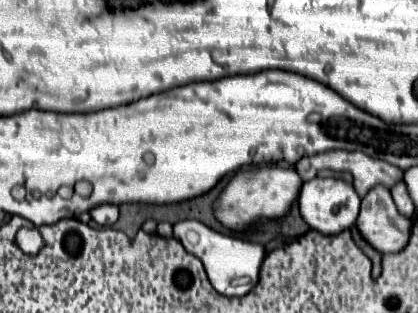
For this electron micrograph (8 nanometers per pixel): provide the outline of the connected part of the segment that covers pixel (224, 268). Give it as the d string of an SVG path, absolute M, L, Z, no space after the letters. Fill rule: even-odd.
M208 231L204 235L204 253L192 253L192 255L198 255L202 259L208 279L220 295L242 297L248 291L252 291L260 281L260 267L266 259L266 249L256 243L242 243L240 239L226 237L224 233L218 233L218 231Z

